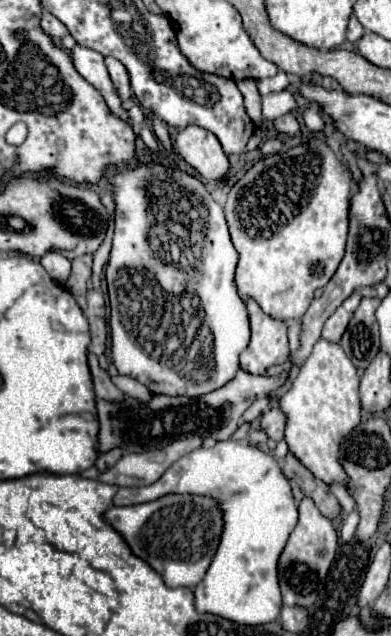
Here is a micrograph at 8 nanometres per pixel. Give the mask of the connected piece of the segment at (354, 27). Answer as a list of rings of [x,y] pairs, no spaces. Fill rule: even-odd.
[[[351,16],[349,18],[349,26],[347,26],[347,40],[355,44],[363,34],[365,34],[365,28],[359,24],[359,20],[355,16]]]

